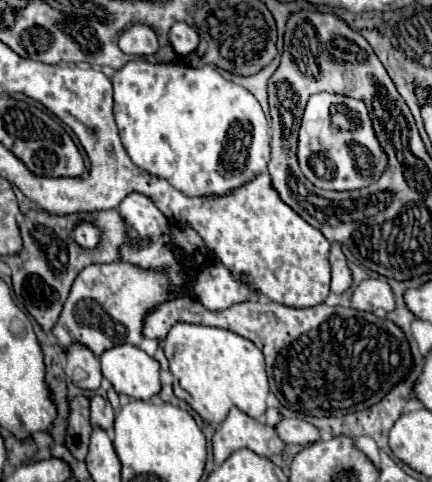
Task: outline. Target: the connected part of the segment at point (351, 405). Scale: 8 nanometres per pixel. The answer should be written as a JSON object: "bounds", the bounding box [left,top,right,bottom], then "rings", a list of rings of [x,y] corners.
{"bounds":[143,296,413,416],"rings":[[[177,296],[155,306],[145,314],[143,336],[163,340],[175,322],[217,326],[249,338],[265,356],[271,392],[285,408],[307,416],[345,416],[369,408],[371,404],[377,404],[387,394],[387,388],[405,380],[413,368],[409,342],[391,340],[389,324],[365,322],[365,312],[353,308],[327,306],[327,304],[317,304],[313,308],[291,308],[263,296],[263,300],[250,300],[235,304],[227,310],[209,312],[201,304],[189,304],[189,296]]]}

